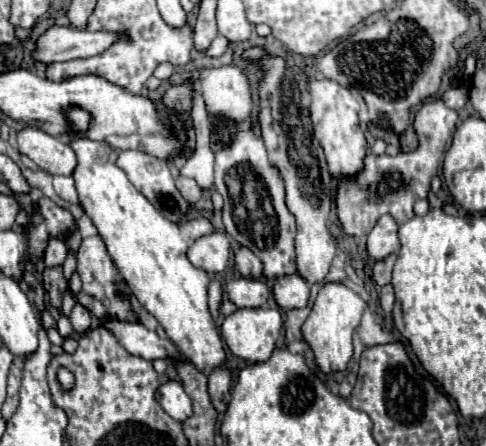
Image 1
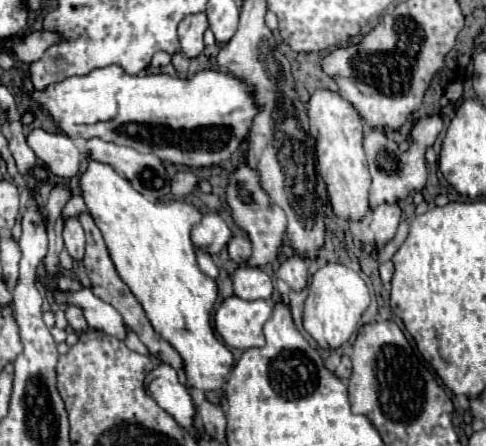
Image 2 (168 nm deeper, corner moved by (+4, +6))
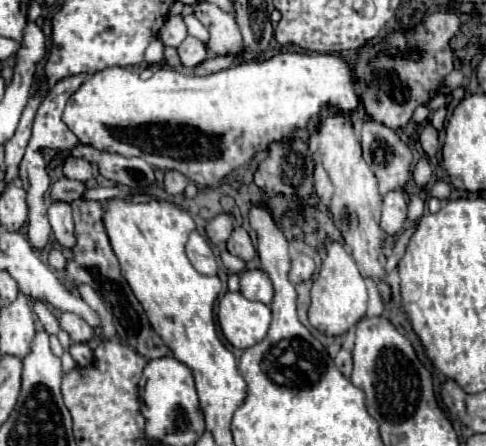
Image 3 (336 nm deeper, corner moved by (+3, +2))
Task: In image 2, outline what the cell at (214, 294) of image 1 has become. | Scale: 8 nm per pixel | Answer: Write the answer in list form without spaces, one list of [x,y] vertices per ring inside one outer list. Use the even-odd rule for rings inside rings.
[[[196,246],[194,250],[196,250],[196,260],[198,260],[200,270],[202,270],[204,274],[216,278],[216,276],[218,276],[218,266],[214,264],[214,258],[212,258],[206,250],[202,250],[202,248],[198,248],[198,246]]]

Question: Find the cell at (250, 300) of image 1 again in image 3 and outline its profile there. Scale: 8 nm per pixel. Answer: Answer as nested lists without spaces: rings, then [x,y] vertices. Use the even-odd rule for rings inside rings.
[[[245,270],[241,274],[241,294],[249,300],[271,304],[273,286],[263,270]]]

